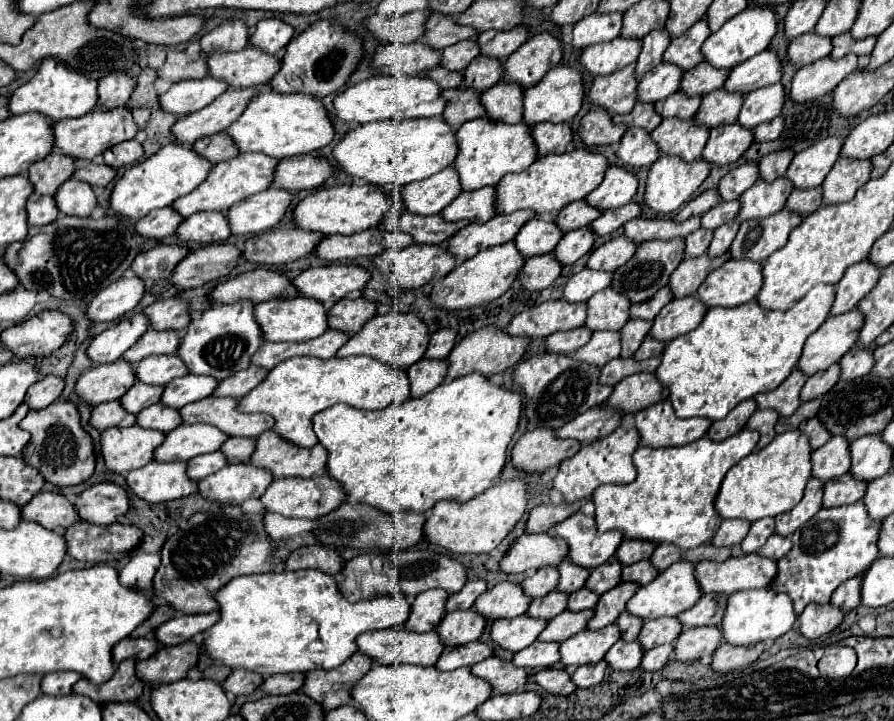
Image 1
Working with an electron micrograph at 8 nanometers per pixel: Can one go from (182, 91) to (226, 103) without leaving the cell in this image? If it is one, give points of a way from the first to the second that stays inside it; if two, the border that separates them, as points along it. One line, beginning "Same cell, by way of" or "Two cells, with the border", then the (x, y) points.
Two cells, with the border (180, 117), (204, 108), (207, 104), (213, 102), (215, 98), (224, 94), (230, 87)

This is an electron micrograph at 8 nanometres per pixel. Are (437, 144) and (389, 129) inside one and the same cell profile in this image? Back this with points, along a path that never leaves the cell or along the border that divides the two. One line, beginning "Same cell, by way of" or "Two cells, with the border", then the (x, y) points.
Same cell, by way of (437, 145), (431, 154)

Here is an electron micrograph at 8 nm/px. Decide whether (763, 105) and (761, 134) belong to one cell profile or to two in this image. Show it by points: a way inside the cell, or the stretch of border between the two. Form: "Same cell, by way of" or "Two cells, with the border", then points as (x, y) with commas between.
Two cells, with the border (753, 129), (759, 126), (759, 124), (763, 124), (763, 122), (770, 122), (771, 120), (777, 118), (777, 116), (781, 115)

